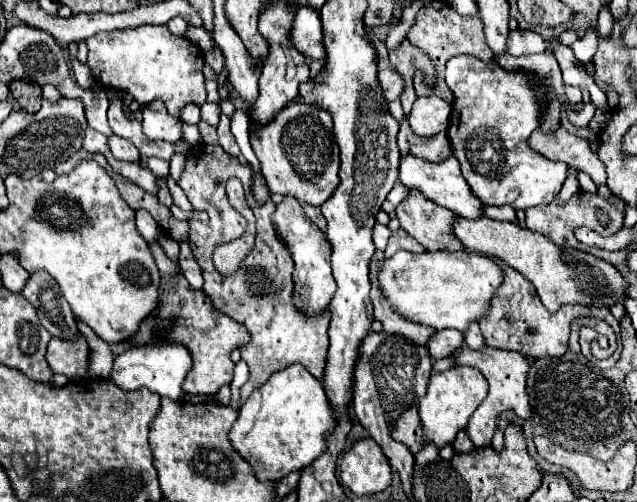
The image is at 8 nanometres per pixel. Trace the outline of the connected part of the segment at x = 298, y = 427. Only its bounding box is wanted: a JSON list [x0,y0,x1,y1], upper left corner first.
[228,365,336,481]

